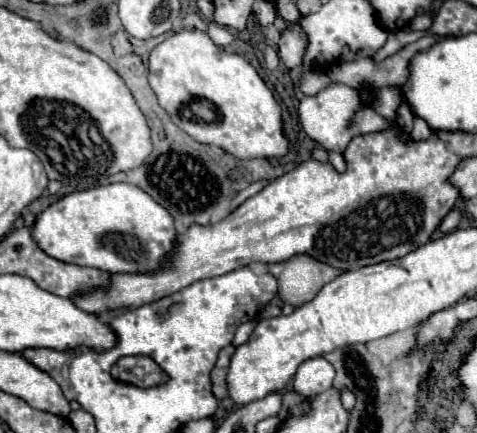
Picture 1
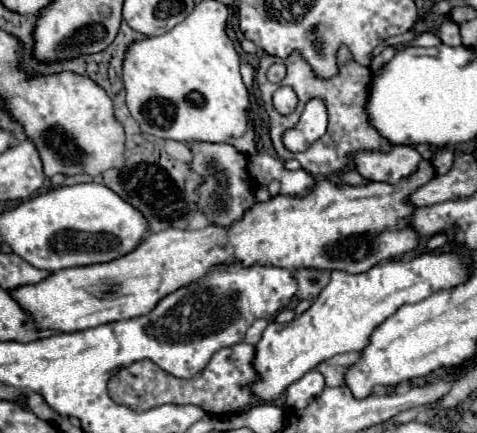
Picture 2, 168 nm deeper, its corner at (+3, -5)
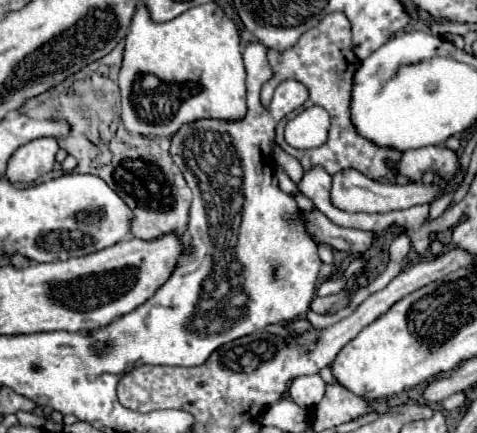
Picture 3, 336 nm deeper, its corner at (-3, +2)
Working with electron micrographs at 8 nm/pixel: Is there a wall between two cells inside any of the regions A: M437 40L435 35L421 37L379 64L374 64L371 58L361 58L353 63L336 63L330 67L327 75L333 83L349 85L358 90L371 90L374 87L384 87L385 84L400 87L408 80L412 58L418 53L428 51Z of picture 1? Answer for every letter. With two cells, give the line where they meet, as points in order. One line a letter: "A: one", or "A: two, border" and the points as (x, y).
A: one

